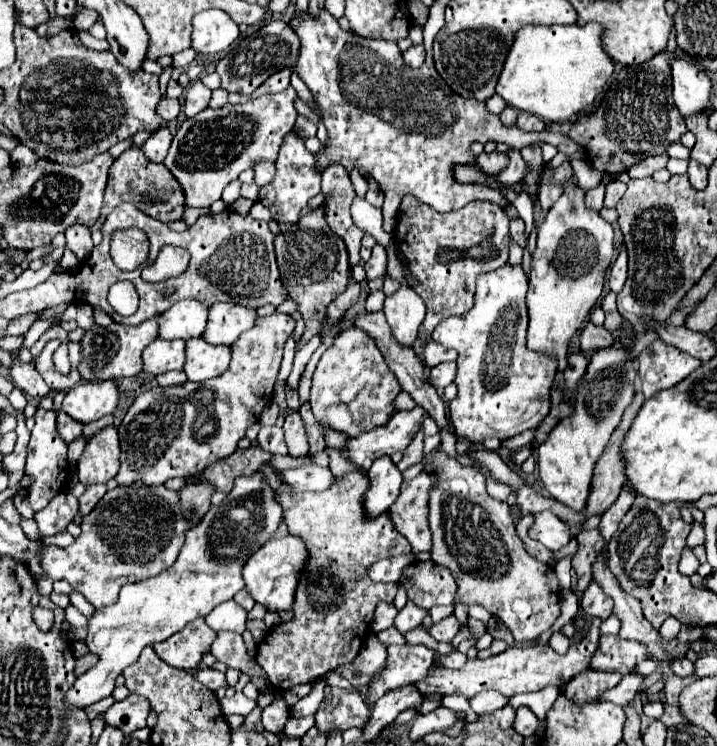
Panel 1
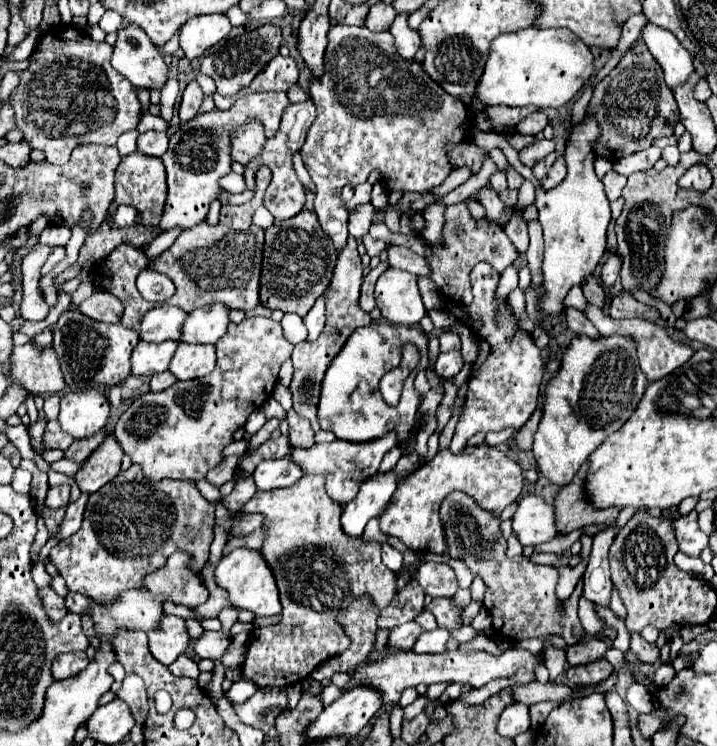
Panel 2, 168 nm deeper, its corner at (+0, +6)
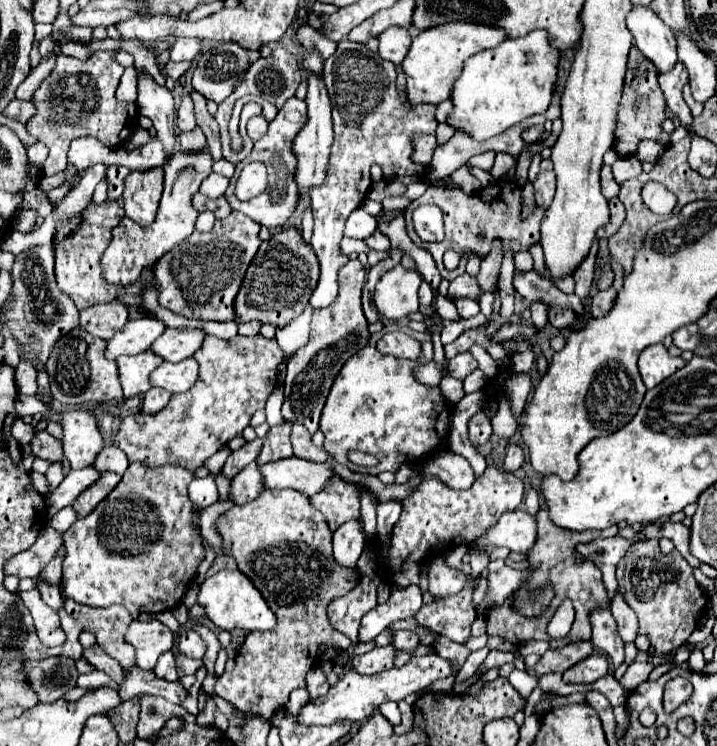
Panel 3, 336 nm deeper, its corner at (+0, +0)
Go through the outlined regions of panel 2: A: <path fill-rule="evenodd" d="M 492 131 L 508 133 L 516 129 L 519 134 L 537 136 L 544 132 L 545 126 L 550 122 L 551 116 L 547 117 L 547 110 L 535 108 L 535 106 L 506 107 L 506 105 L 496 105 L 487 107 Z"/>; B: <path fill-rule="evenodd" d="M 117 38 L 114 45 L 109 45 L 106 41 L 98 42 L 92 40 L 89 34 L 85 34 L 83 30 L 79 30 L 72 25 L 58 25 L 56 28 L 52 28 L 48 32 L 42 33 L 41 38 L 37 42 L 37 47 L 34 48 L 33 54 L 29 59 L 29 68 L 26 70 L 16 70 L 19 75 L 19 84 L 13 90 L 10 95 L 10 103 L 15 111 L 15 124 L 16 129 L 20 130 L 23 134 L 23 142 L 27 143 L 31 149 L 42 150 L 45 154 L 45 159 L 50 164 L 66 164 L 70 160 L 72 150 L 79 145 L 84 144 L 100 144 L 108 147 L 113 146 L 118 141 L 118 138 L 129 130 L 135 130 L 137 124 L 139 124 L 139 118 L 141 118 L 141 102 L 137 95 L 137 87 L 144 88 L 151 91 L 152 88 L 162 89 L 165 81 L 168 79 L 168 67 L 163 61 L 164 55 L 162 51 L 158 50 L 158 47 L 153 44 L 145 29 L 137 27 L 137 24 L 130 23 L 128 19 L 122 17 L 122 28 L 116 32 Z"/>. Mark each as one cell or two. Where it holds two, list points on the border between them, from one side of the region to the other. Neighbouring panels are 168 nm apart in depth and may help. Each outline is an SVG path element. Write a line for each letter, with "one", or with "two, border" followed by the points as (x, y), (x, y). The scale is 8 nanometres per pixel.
A: two, border (540, 109), (522, 118), (514, 126), (515, 128)
B: two, border (113, 45), (110, 63), (136, 87)

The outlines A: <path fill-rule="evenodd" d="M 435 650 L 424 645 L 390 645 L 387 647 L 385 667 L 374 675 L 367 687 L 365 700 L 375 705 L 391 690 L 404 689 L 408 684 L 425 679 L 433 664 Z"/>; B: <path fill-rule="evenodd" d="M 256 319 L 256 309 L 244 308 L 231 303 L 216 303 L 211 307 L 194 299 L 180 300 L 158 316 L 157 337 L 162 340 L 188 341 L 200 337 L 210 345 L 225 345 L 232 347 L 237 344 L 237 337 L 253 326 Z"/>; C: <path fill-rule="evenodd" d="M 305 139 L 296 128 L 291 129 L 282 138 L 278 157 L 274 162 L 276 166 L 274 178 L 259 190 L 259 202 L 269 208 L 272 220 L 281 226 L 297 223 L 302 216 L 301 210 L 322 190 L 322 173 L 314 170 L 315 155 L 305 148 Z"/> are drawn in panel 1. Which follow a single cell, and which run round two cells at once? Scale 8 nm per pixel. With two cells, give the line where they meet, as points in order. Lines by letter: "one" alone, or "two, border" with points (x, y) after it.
A: one
B: two, border (209, 307), (204, 329), (200, 336)
C: one

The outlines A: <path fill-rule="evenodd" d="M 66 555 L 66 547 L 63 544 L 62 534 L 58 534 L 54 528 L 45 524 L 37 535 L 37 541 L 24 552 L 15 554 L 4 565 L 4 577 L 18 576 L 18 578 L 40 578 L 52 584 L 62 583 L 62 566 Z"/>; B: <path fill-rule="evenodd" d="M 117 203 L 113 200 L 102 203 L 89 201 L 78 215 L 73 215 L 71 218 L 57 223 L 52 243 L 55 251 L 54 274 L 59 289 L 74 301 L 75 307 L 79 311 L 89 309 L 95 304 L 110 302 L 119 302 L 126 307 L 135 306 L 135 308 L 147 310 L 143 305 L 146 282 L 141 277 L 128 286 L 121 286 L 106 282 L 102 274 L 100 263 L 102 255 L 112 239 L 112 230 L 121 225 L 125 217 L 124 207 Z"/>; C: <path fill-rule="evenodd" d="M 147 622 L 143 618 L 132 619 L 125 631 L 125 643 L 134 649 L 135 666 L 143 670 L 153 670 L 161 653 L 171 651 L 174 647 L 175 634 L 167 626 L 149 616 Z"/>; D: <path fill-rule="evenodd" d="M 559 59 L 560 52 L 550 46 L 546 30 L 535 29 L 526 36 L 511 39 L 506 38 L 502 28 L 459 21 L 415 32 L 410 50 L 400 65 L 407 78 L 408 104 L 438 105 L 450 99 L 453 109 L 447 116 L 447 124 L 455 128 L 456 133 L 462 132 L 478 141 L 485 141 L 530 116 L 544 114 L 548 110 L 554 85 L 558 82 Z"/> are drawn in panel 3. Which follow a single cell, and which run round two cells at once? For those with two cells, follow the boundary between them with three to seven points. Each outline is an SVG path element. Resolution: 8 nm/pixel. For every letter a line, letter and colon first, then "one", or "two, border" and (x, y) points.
A: two, border (63, 544), (41, 570), (39, 577)
B: one
C: one
D: two, border (506, 39), (503, 39), (495, 46), (478, 51), (462, 65), (453, 83), (450, 98)

